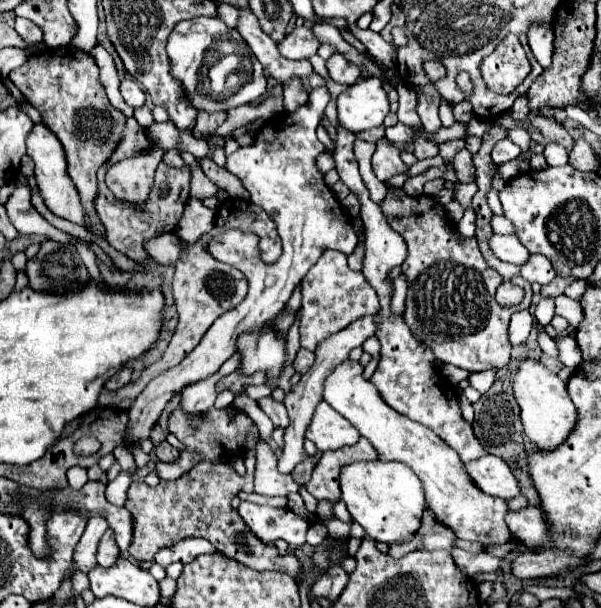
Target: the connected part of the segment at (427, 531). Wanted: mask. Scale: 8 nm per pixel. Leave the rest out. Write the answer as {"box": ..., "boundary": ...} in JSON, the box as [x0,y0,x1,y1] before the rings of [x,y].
{"box":[387,508,457,558],"boundary":[[[425,508],[419,530],[413,532],[411,538],[405,542],[389,544],[387,554],[393,558],[401,558],[415,550],[449,550],[451,552],[455,548],[455,540],[457,536],[451,532],[451,528],[441,524],[435,518],[435,514],[429,508]]]}

